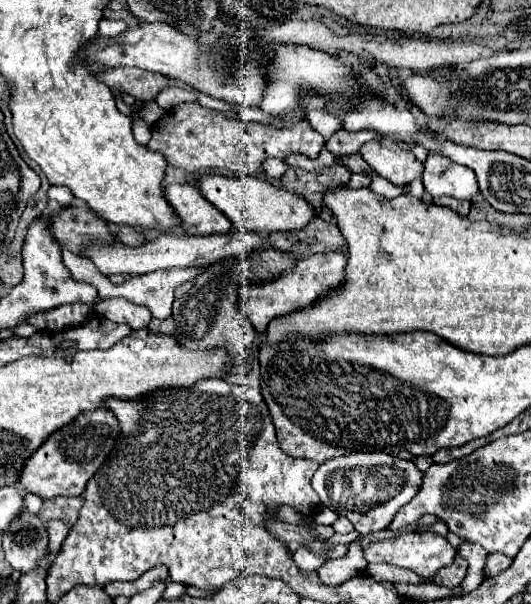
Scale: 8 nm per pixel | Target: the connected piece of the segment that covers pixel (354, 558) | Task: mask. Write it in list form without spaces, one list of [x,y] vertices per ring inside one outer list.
[[[351,543],[349,545],[349,553],[345,557],[323,563],[317,569],[317,575],[319,575],[319,581],[323,585],[335,587],[337,583],[345,583],[351,577],[359,575],[361,571],[365,571],[365,567],[367,567],[367,561],[363,559],[361,543]]]

